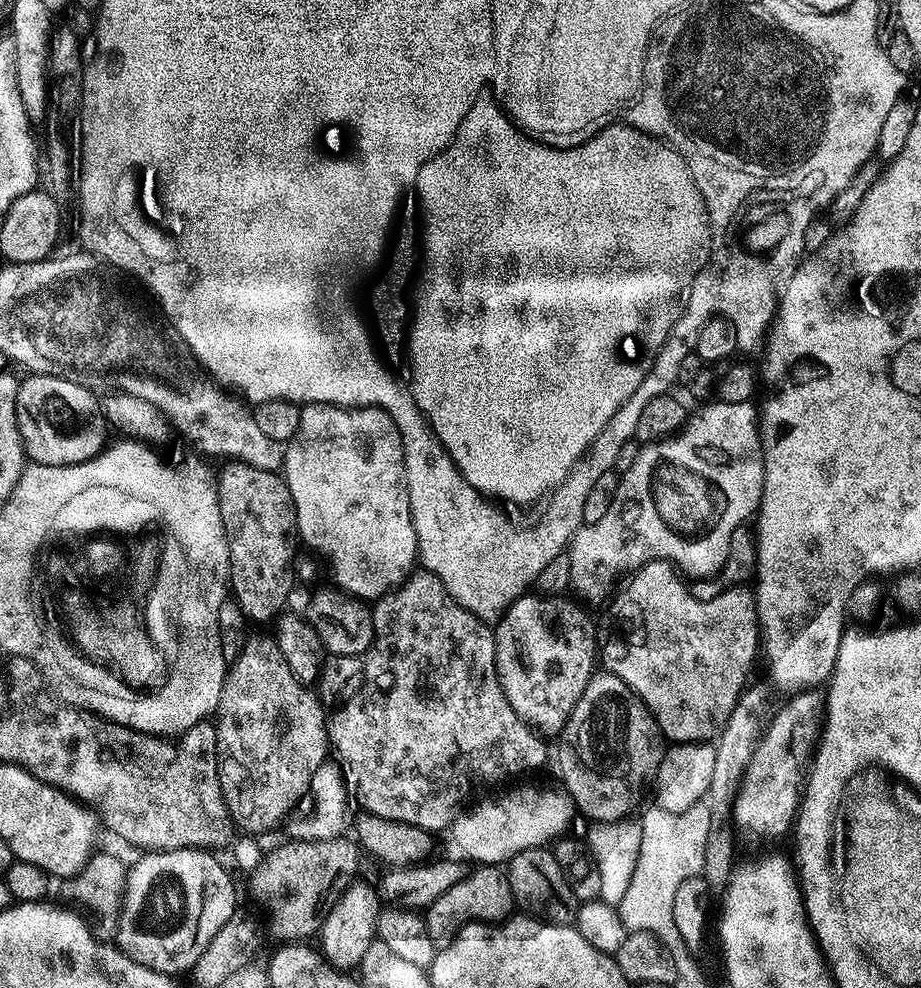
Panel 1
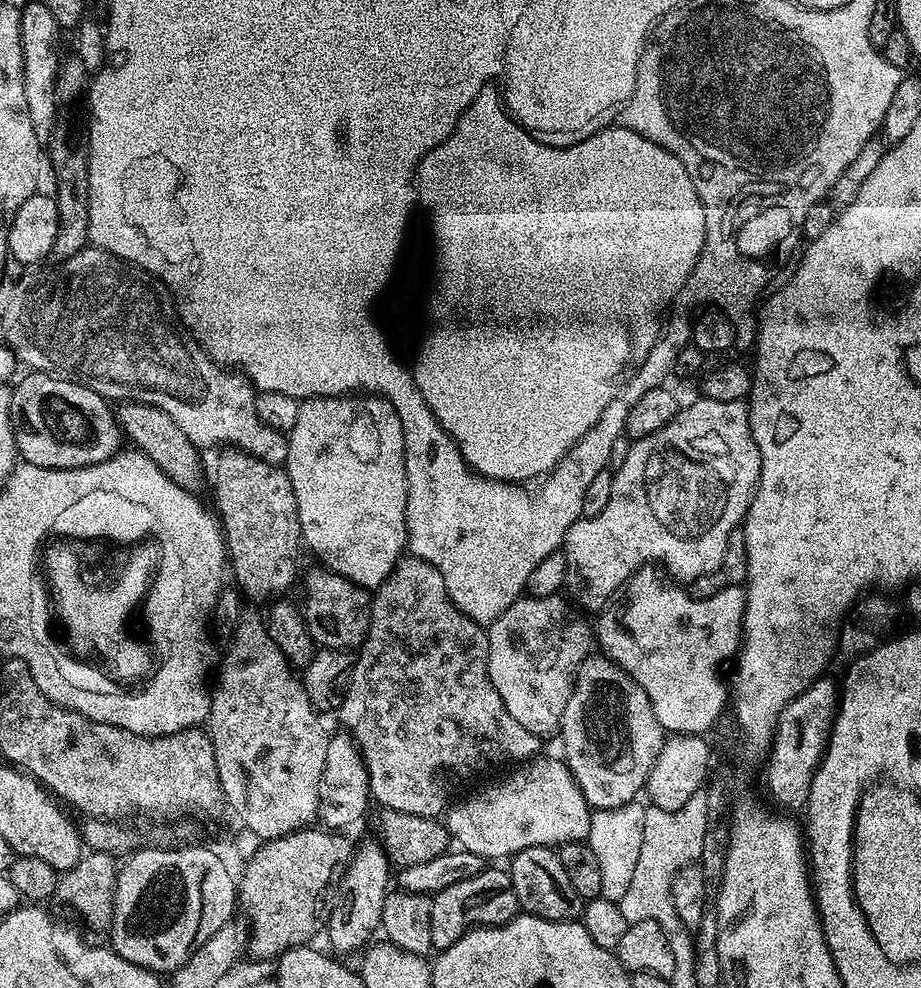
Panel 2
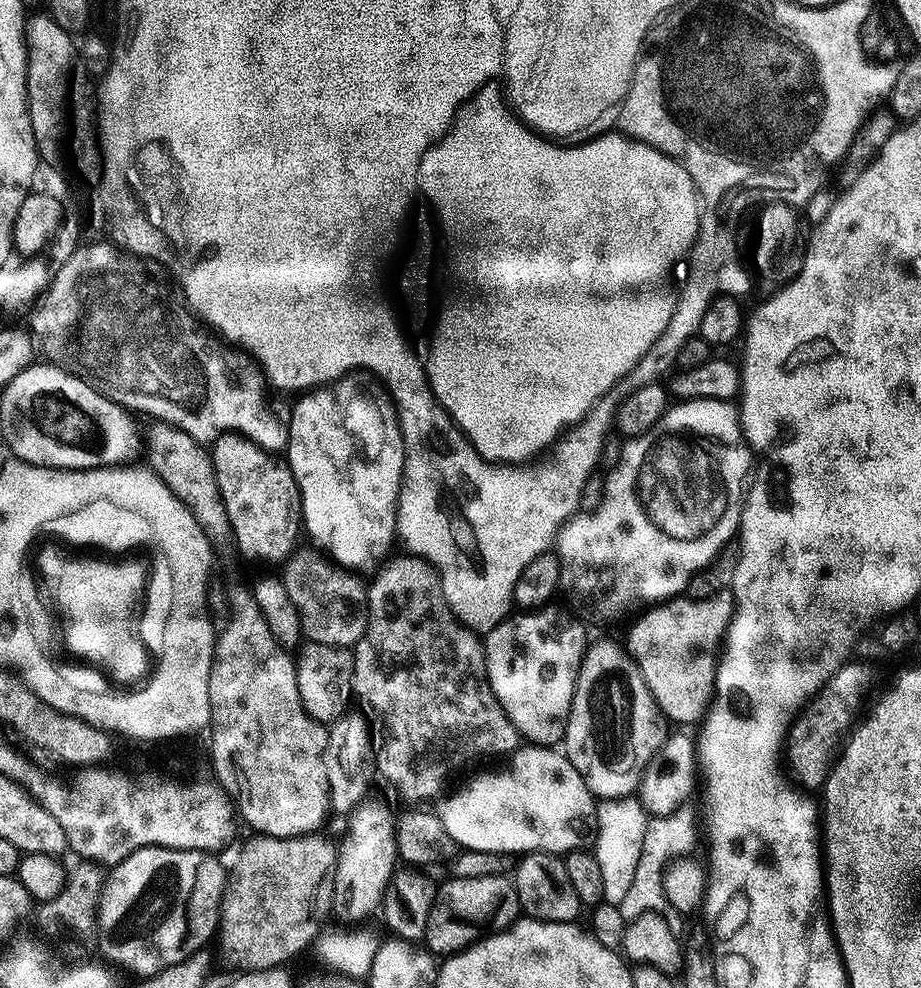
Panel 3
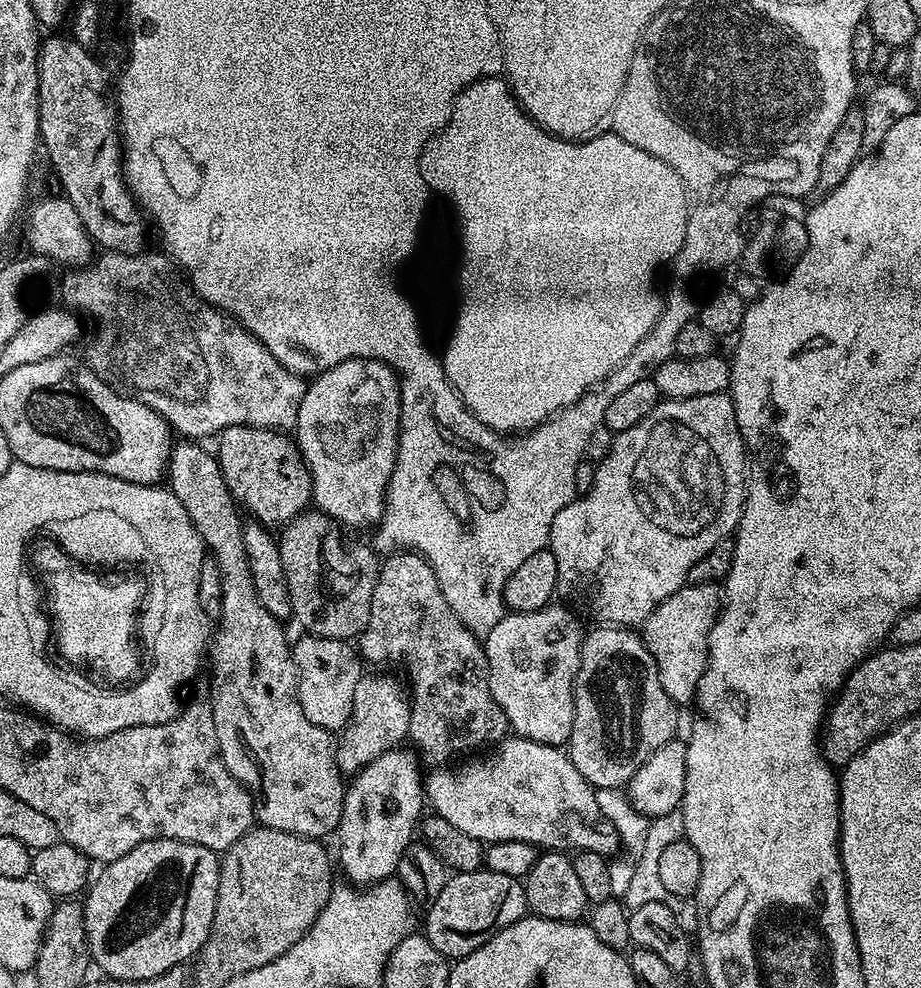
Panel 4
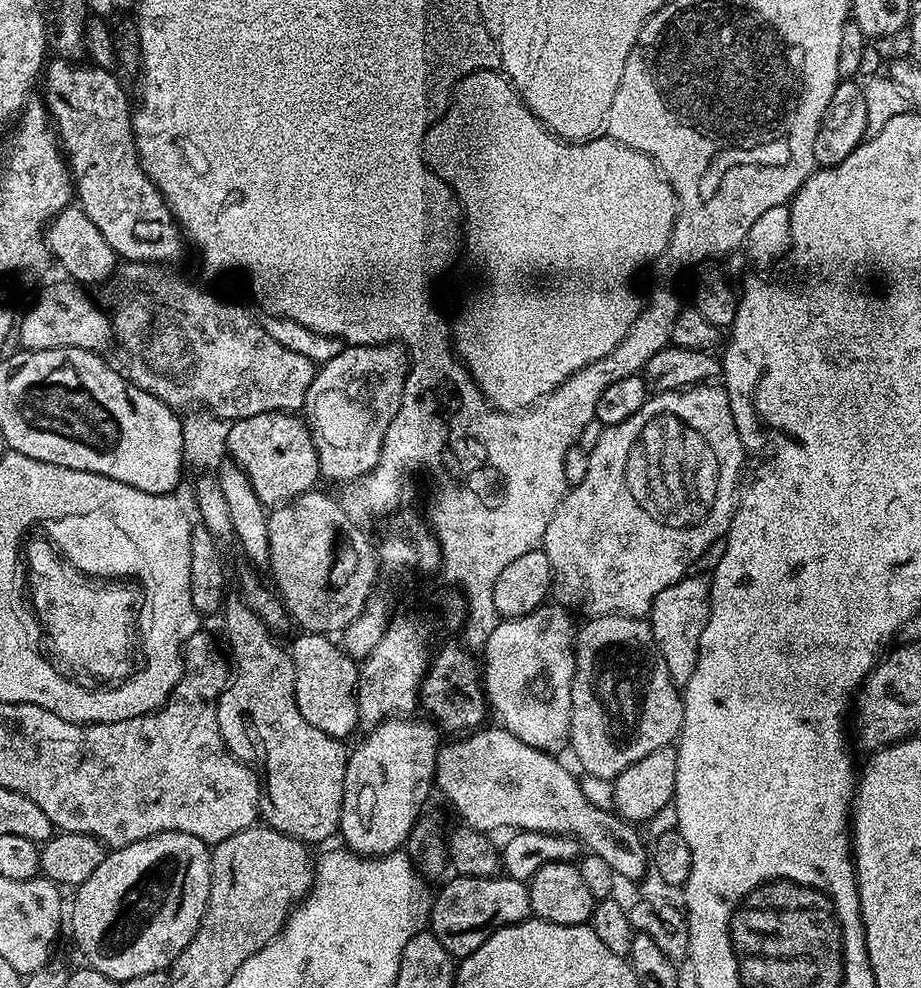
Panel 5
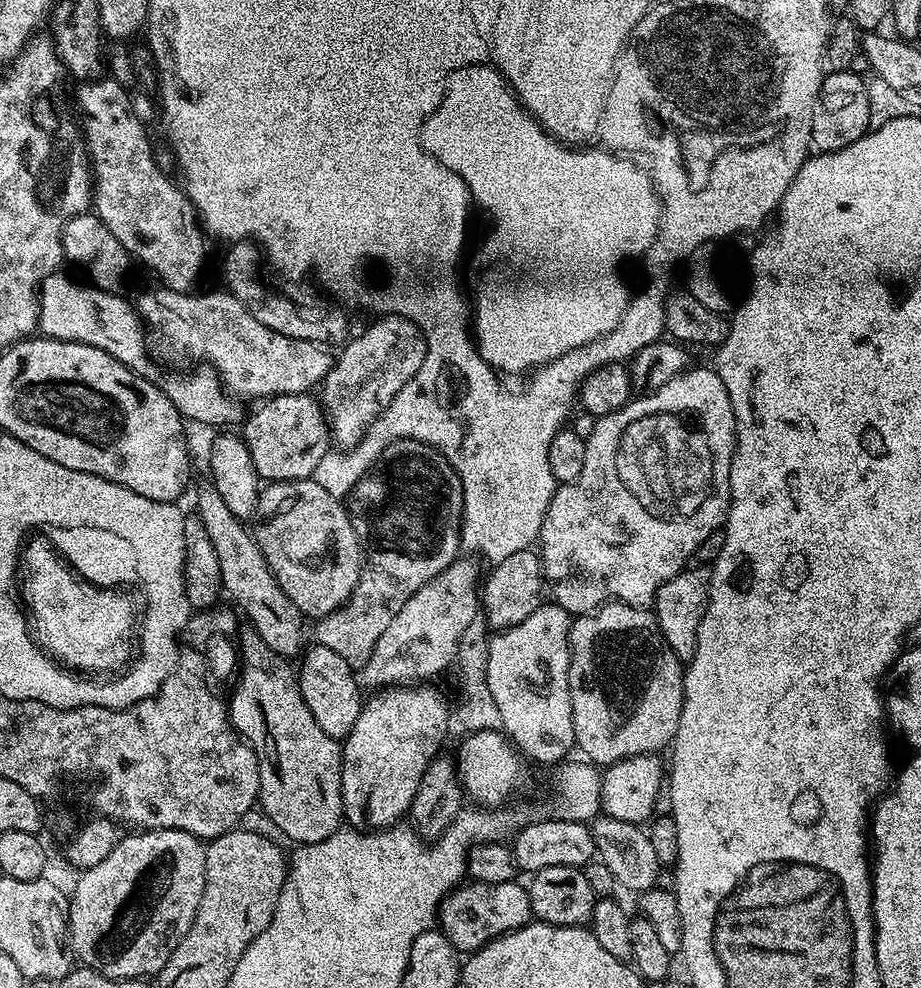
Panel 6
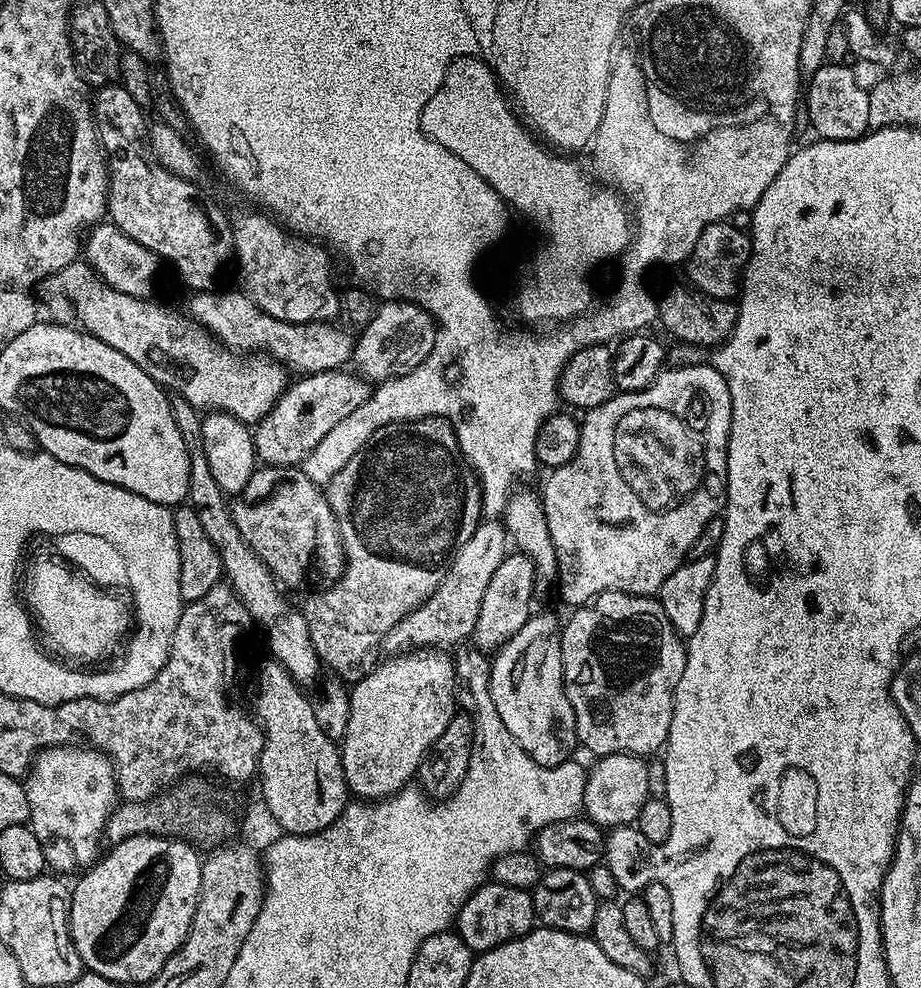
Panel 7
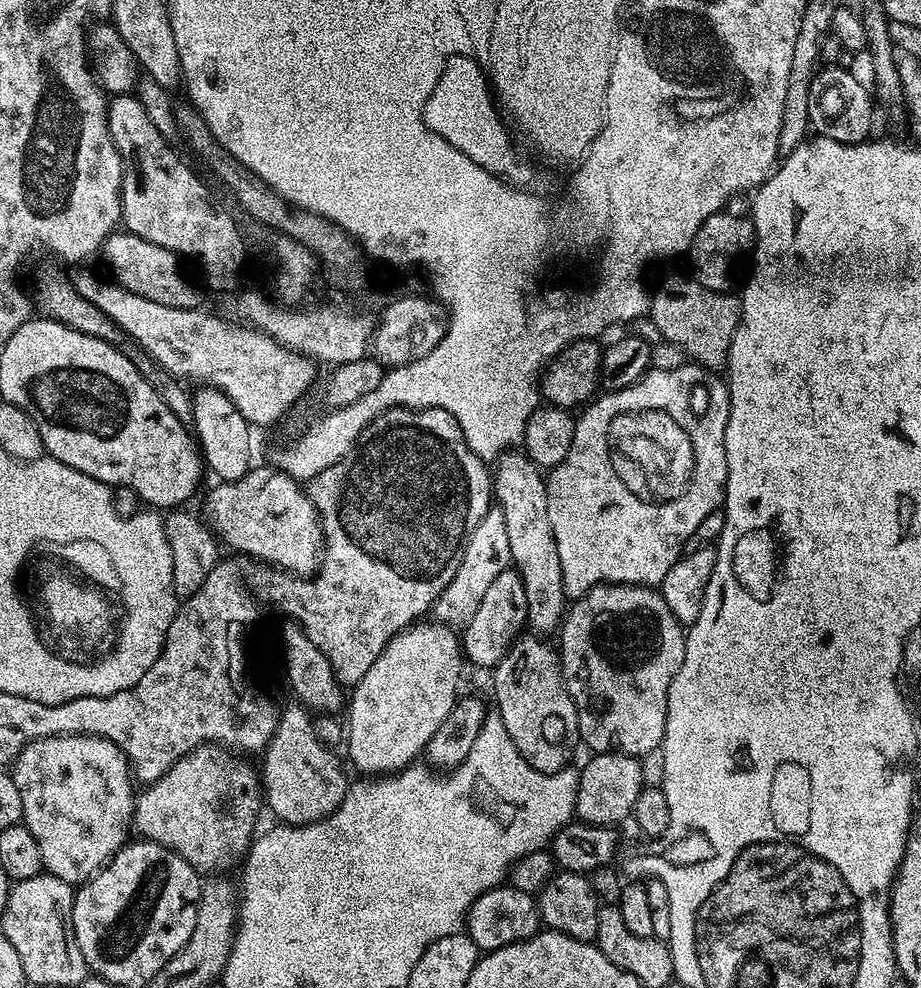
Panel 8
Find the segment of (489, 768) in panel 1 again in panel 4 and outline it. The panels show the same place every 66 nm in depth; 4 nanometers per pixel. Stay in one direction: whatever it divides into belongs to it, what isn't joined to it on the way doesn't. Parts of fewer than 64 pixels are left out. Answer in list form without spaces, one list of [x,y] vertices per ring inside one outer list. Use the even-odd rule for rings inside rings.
[[[400,550],[385,560],[388,561],[385,564],[383,561],[376,573],[368,623],[368,644],[384,644],[384,652],[380,652],[380,648],[368,648],[367,663],[374,666],[376,663],[401,660],[408,667],[408,676],[412,679],[408,736],[414,743],[420,744],[419,759],[425,765],[440,766],[447,761],[444,760],[447,756],[455,752],[468,752],[471,748],[480,748],[483,744],[492,746],[504,740],[510,732],[508,719],[490,690],[488,659],[483,643],[473,632],[466,630],[454,610],[450,610],[450,602],[442,598],[436,572],[420,553]]]

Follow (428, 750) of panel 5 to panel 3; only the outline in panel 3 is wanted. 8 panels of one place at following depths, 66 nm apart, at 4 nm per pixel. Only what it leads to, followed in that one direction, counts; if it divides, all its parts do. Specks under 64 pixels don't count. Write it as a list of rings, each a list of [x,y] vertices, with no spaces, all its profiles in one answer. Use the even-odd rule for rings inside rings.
[[[365,798],[353,808],[347,817],[348,833],[344,841],[339,841],[336,853],[336,877],[332,891],[332,906],[335,915],[346,920],[360,922],[376,908],[381,907],[382,901],[393,883],[392,871],[398,863],[396,847],[397,817],[380,800]]]

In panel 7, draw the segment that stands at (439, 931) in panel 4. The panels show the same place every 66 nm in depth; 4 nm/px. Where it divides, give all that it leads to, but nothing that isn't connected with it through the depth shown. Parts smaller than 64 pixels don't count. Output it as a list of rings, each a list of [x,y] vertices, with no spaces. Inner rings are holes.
[[[485,882],[466,898],[458,910],[454,931],[473,953],[489,952],[499,944],[517,940],[537,923],[531,891],[497,882]]]

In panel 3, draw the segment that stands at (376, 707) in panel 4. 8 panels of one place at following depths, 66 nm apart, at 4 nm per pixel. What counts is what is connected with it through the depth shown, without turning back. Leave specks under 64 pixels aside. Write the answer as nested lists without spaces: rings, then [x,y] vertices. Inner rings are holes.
[[[350,710],[329,727],[323,765],[326,766],[330,806],[334,812],[347,815],[365,799],[372,772],[374,776],[376,770],[376,753],[376,742],[372,740],[370,726],[362,713]]]

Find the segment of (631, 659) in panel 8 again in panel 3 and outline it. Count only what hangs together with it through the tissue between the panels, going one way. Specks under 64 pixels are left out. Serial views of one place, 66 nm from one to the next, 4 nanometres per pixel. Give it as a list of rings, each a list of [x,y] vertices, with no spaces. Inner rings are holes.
[[[596,640],[587,645],[584,650],[584,657],[580,663],[580,673],[576,679],[576,689],[574,690],[574,698],[572,699],[572,709],[568,715],[568,725],[564,728],[564,738],[562,741],[562,751],[568,756],[570,762],[574,764],[575,770],[585,780],[586,786],[592,794],[600,800],[616,800],[620,796],[633,795],[639,789],[640,780],[644,777],[646,766],[652,759],[656,757],[656,751],[664,745],[665,740],[670,735],[670,724],[666,719],[664,711],[658,707],[656,700],[650,694],[650,686],[646,686],[646,678],[642,676],[642,670],[631,654],[628,653],[627,647],[623,643],[620,644],[616,640]]]

